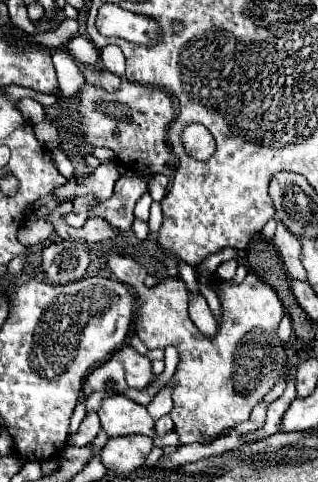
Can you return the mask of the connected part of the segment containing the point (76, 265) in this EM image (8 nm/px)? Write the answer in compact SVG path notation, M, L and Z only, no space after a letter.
M61 241L43 249L43 271L55 285L79 281L89 265L89 249L85 241Z

